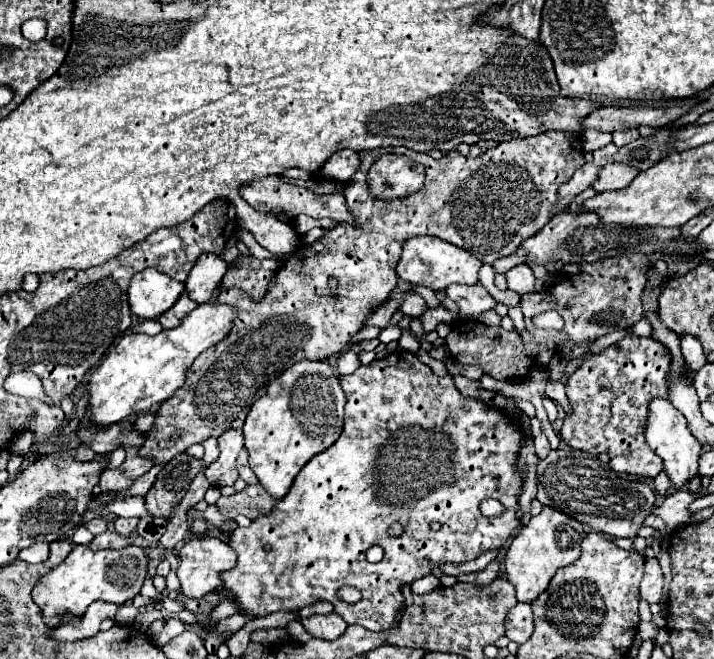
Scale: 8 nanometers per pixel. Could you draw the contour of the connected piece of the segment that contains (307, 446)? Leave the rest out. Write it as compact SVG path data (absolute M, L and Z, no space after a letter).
M299 361L251 405L243 425L249 465L273 499L283 499L303 465L331 447L343 431L345 393L327 361Z

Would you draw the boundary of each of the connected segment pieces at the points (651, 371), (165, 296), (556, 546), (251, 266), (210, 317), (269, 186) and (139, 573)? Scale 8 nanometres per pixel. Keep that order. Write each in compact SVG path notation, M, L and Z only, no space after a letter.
M627 335L615 345L603 349L601 353L585 353L581 357L581 365L577 371L569 377L565 385L567 399L571 403L571 413L565 415L563 427L561 427L561 439L575 451L583 451L587 455L599 455L601 451L609 453L611 469L615 473L629 473L637 477L657 477L663 471L663 461L651 453L647 441L645 441L645 427L647 427L647 415L649 415L649 401L655 397L669 397L667 377L671 371L671 353L669 349L655 341L653 337L637 337Z
M147 267L135 273L129 283L129 307L135 315L143 319L157 319L175 305L183 291L183 283L171 279L169 275L153 267Z
M543 507L539 515L531 517L531 521L519 529L505 557L507 581L515 587L517 601L533 603L547 589L553 575L579 557L579 543L585 535L587 533L583 525L579 525L565 513L559 513L557 509Z
M241 257L237 267L225 273L221 281L221 289L243 289L251 299L261 299L267 291L271 277L281 267L281 261L259 261L255 257Z
M205 303L199 305L193 313L189 313L183 323L175 329L165 329L159 335L143 335L143 333L129 333L123 335L121 341L107 353L107 357L101 361L101 367L97 367L89 379L87 385L87 393L89 393L89 409L93 413L93 423L95 425L113 425L119 423L121 419L129 417L129 415L139 415L139 413L147 413L151 411L151 407L167 401L177 389L183 387L185 383L185 371L191 367L191 363L199 357L199 353L207 351L209 347L217 345L219 341L223 341L235 321L237 313L231 305L219 305L219 303Z
M265 177L265 179L253 179L249 183L241 185L241 197L255 209L255 211L265 211L265 213L273 213L279 215L283 213L285 217L297 217L301 213L313 217L313 219L331 219L333 223L347 223L347 225L355 225L355 217L351 215L351 211L347 209L345 203L345 195L343 191L331 193L331 195L317 195L309 189L297 187L289 181L285 181L283 177Z
M77 545L67 559L45 573L41 581L33 589L33 601L39 605L43 621L49 629L57 629L63 625L63 615L81 617L93 601L107 601L115 605L123 605L133 599L145 581L149 557L141 547L125 547L119 551L91 551L87 545Z

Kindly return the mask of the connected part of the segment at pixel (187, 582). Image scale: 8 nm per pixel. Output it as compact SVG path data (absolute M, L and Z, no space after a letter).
M209 535L193 537L191 541L187 541L181 547L179 557L181 557L181 565L177 569L177 577L181 581L181 593L185 597L191 597L191 599L201 599L207 593L221 587L221 583L223 583L221 573L233 569L235 563L237 563L237 553L227 543L223 543L221 539L209 537Z

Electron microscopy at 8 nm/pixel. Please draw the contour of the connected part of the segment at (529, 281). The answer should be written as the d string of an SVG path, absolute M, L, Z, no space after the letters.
M517 265L513 269L509 269L505 273L507 277L507 287L519 295L525 295L525 293L533 293L533 285L535 285L535 277L533 277L533 271L527 267L527 265Z

